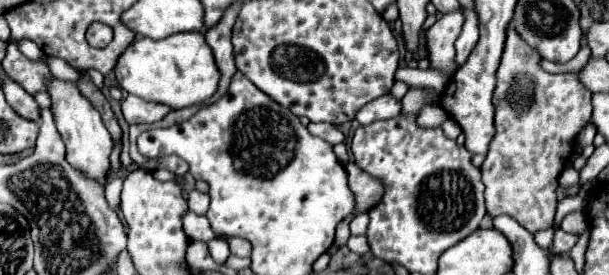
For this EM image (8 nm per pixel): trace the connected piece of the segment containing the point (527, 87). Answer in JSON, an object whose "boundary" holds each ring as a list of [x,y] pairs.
{"boundary":[[[508,25],[506,43],[500,67],[496,71],[496,89],[494,89],[494,127],[496,135],[492,137],[488,145],[486,159],[480,167],[482,183],[486,185],[486,211],[490,217],[498,215],[510,215],[520,225],[524,225],[530,233],[550,229],[554,223],[556,213],[556,189],[558,189],[558,177],[566,163],[570,161],[572,149],[576,149],[576,137],[582,131],[582,127],[588,123],[592,115],[592,93],[576,81],[576,73],[546,73],[540,67],[542,57],[536,55],[536,51]]]}

